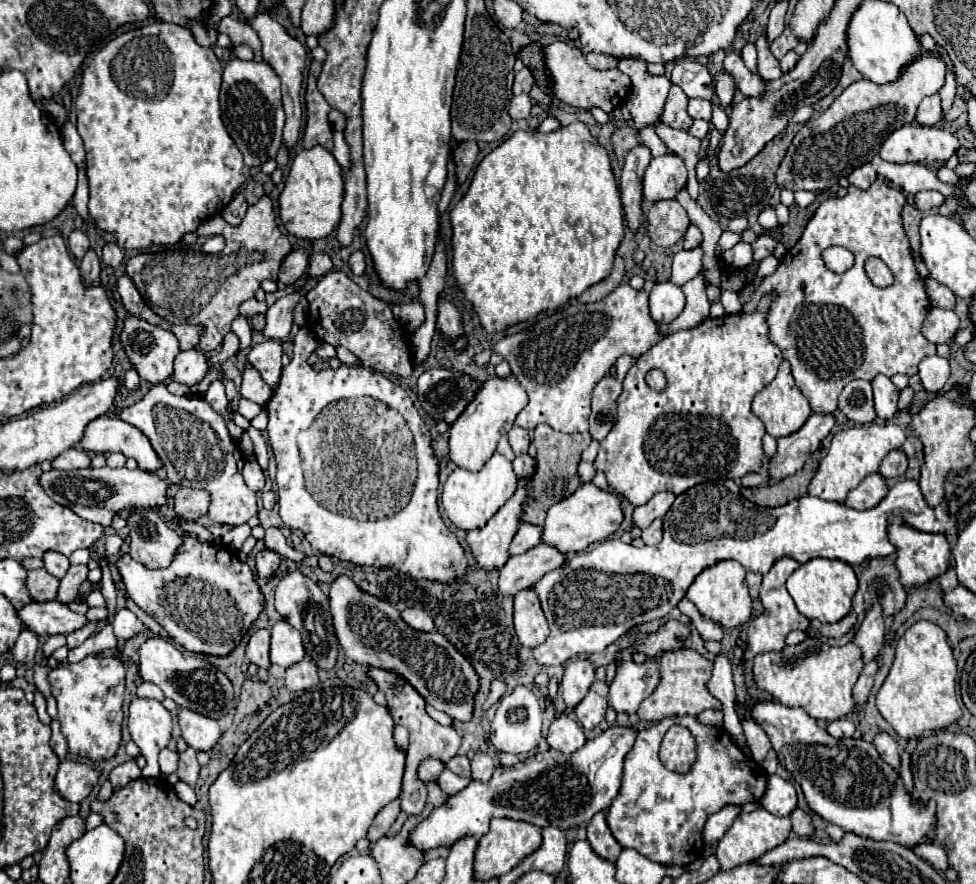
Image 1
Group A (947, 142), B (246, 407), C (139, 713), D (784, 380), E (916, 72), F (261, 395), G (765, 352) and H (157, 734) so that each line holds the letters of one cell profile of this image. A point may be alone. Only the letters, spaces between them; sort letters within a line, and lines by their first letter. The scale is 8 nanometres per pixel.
A
B
C H
D
E
F
G

